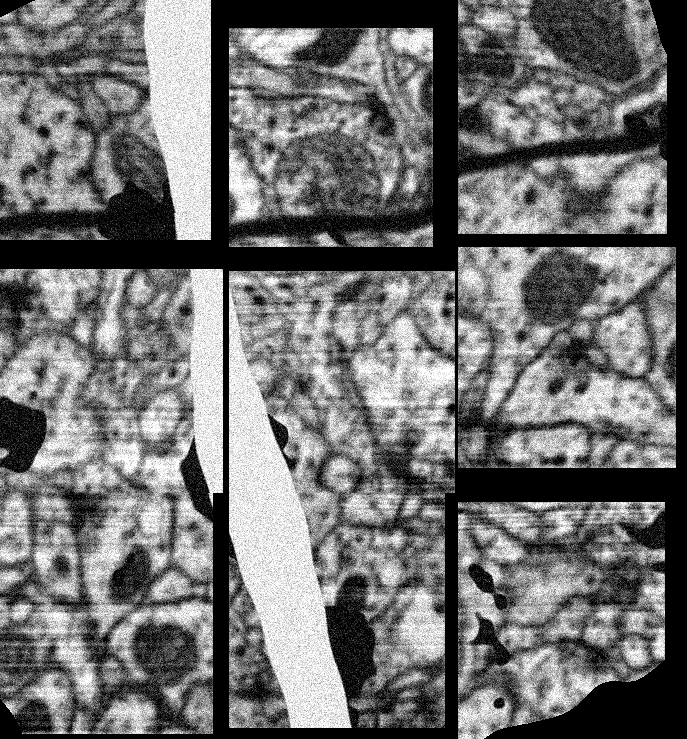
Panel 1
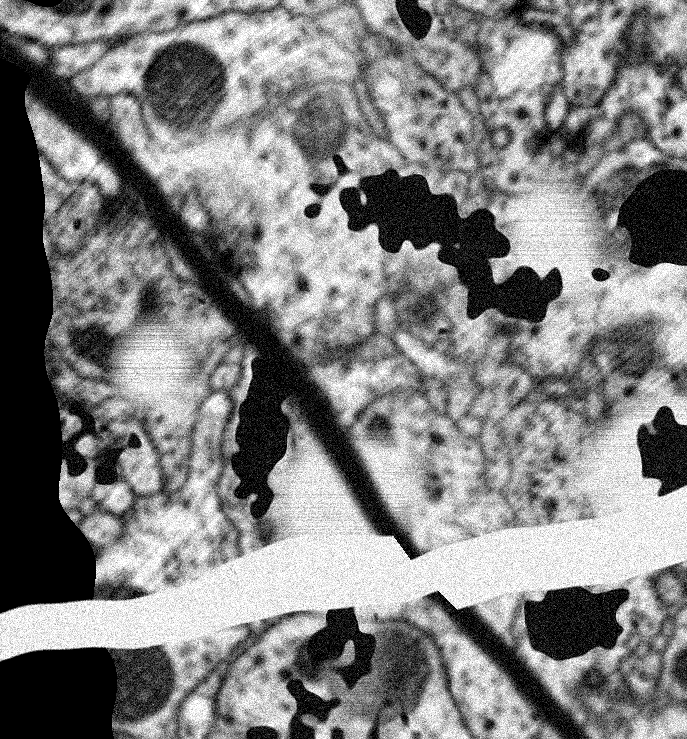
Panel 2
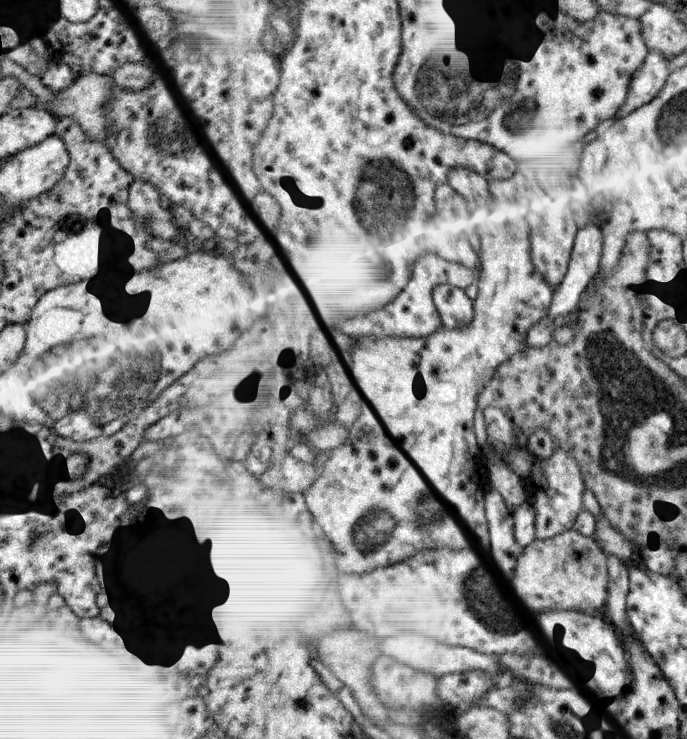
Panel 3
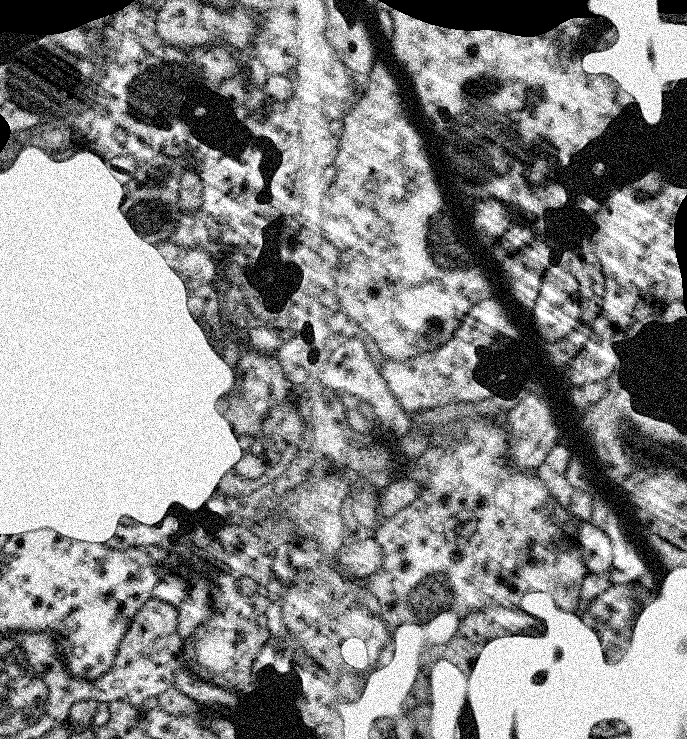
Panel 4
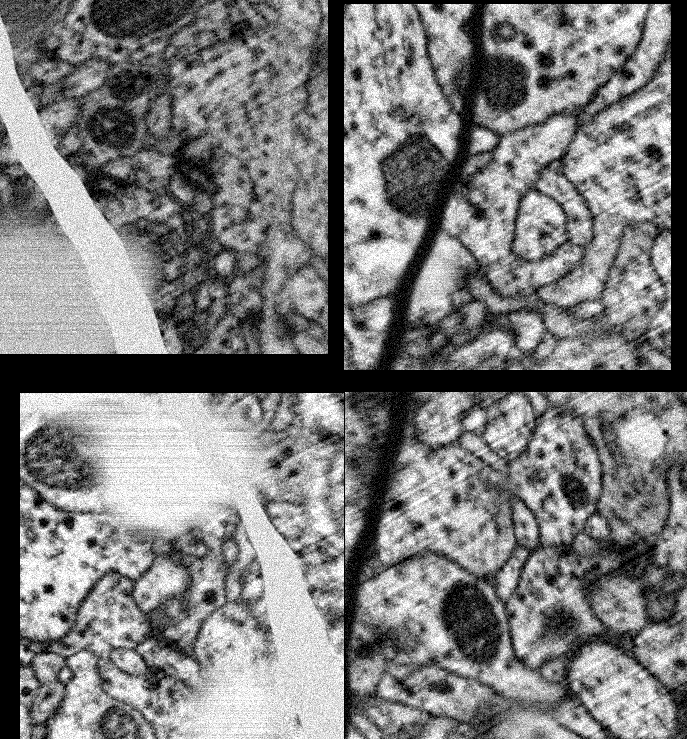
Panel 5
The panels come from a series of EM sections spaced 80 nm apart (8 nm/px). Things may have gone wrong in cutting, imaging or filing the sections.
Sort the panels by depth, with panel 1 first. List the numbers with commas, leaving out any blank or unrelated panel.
1, 5, 4, 2, 3

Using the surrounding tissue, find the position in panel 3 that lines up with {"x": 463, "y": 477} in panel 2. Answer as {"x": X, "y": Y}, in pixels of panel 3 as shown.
{"x": 291, "y": 214}

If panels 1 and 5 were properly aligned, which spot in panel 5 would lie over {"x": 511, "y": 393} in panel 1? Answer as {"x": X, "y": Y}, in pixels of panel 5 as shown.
{"x": 461, "y": 240}

